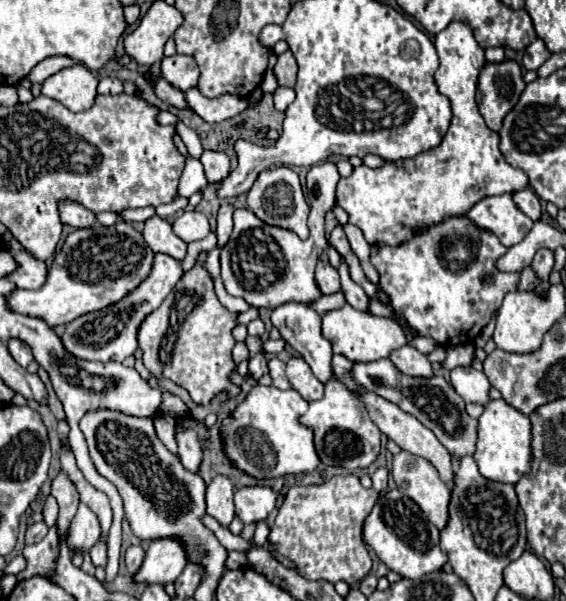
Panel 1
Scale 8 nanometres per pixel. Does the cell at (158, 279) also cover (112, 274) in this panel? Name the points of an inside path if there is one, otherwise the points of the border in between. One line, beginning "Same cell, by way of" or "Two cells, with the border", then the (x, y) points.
Two cells, with the border (78, 317), (114, 305), (114, 303), (124, 299), (128, 293), (134, 291), (152, 272), (155, 254)

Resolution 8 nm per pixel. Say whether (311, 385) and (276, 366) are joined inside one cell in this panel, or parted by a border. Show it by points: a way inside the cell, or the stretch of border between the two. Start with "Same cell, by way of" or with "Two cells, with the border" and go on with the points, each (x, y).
Two cells, with the border (285, 362), (285, 372), (288, 376), (288, 379), (290, 380), (291, 388)

